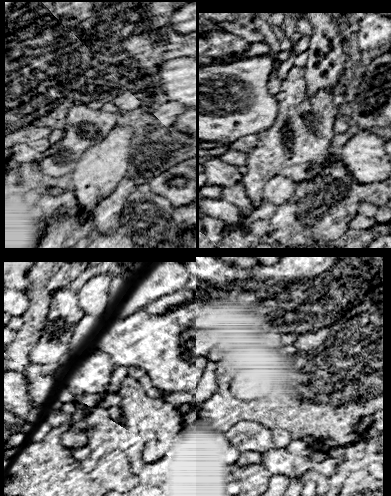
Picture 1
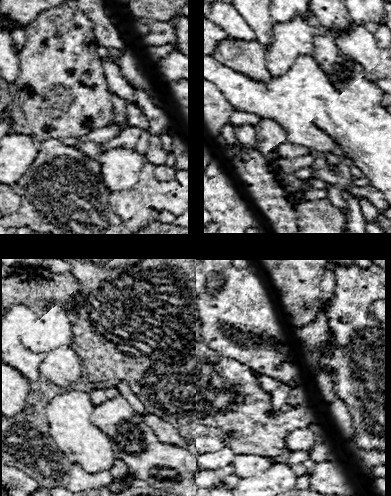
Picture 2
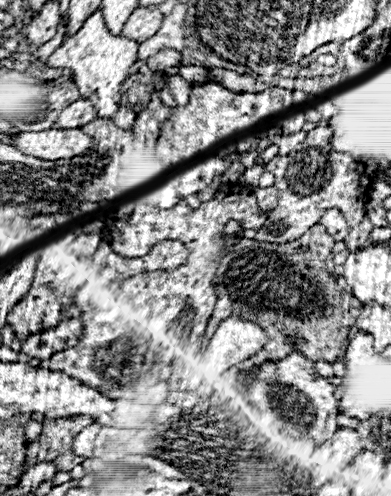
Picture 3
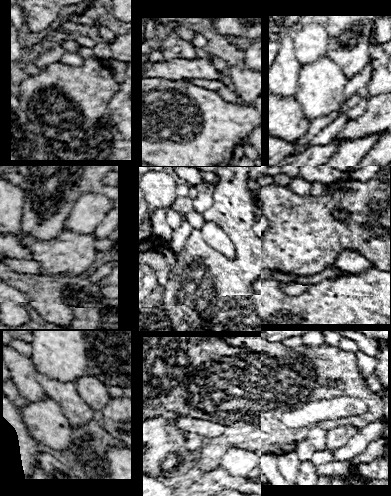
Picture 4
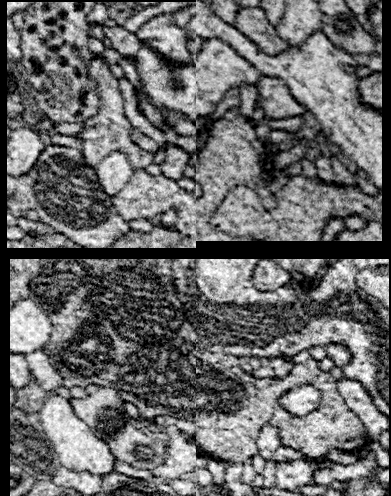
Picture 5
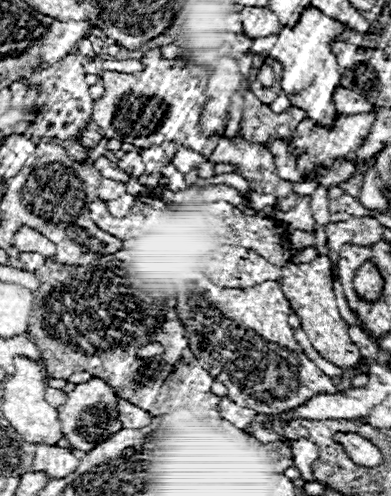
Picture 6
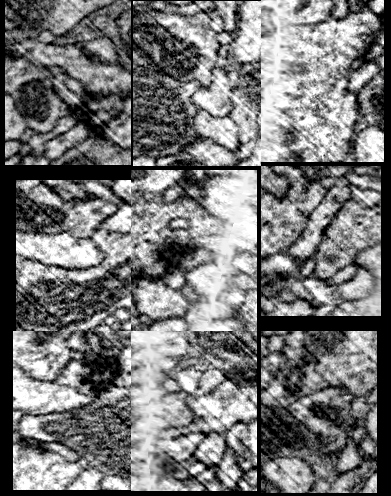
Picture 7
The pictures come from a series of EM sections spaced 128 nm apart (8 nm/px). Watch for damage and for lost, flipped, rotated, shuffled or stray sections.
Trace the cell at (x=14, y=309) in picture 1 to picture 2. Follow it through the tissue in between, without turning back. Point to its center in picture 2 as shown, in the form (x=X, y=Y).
(x=366, y=8)

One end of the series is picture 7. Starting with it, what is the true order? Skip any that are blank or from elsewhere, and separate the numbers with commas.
7, 3, 6, 2, 5, 1, 4

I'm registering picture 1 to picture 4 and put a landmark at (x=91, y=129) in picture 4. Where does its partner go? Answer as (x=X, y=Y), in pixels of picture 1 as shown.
(x=297, y=115)

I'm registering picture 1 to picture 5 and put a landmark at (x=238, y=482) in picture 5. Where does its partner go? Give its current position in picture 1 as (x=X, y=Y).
(x=313, y=468)

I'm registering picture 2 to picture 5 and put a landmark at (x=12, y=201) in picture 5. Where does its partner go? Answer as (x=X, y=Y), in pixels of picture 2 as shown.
(x=6, y=210)

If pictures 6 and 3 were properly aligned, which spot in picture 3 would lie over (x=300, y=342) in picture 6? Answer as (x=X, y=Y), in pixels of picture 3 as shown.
(x=74, y=327)

